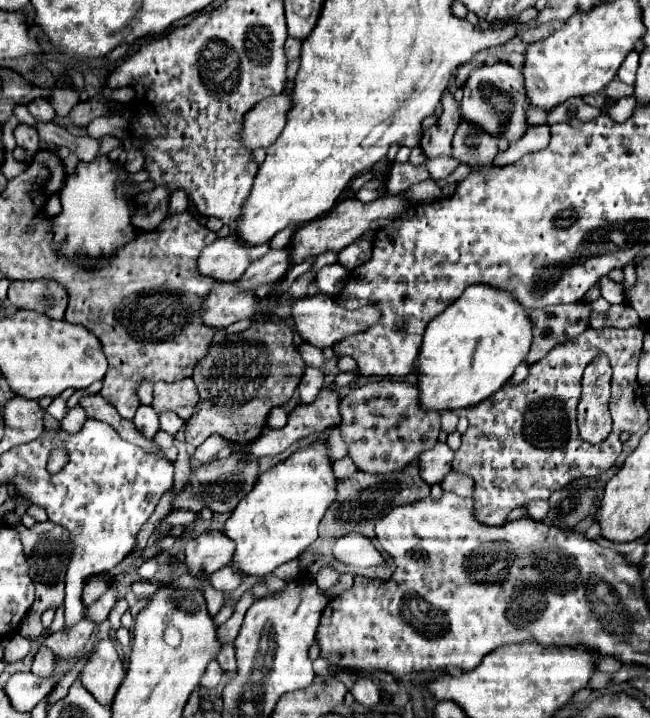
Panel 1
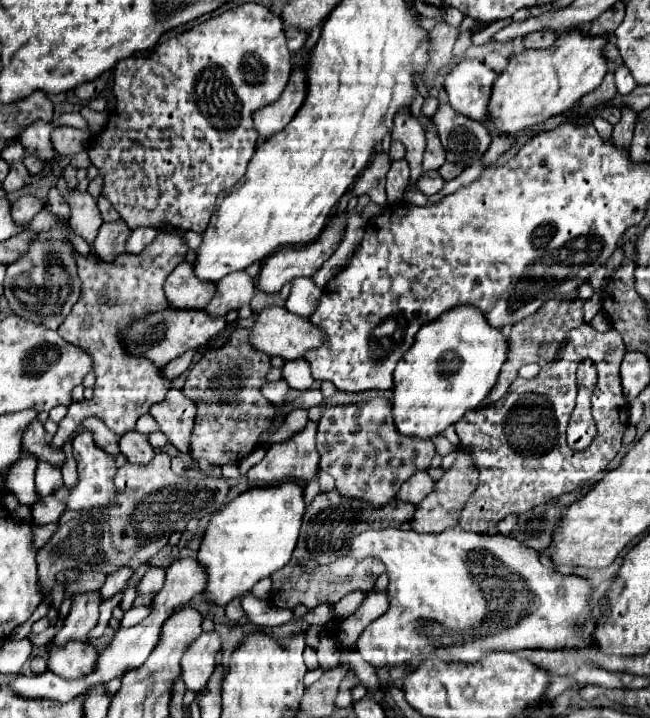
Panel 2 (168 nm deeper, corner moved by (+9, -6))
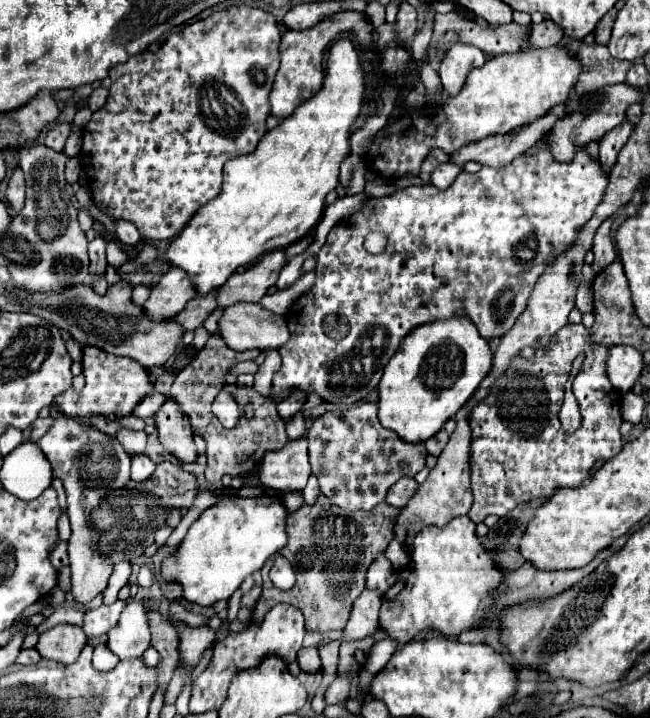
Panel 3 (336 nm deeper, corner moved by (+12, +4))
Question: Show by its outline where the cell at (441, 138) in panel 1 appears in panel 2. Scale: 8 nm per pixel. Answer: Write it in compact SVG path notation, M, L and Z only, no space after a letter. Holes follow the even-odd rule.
M425 117L423 129L425 129L425 139L427 139L427 147L425 147L425 153L423 153L423 171L439 169L445 163L445 151L443 151L443 145L439 141L435 123L429 117Z

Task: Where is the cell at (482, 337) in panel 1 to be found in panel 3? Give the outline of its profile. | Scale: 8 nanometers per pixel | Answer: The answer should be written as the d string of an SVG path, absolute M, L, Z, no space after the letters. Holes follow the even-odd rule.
M452 317L452 321L420 325L420 329L414 329L408 337L404 337L400 349L394 353L394 357L388 361L384 369L384 375L378 383L378 419L386 429L398 433L398 437L408 443L428 441L444 427L444 423L450 417L458 413L460 407L464 407L470 401L482 379L488 375L490 367L492 351L488 343L480 337L472 321L464 321L464 317Z

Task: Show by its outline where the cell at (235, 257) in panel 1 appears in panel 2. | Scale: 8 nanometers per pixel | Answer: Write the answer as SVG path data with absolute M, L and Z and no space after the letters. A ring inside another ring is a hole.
M179 263L165 283L165 295L171 307L207 307L215 291L215 283L195 275L193 263Z

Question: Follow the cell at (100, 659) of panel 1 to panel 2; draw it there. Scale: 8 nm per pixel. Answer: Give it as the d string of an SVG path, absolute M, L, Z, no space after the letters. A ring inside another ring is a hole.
M67 643L65 647L53 647L49 651L49 671L73 681L93 673L97 659L99 651L91 643Z

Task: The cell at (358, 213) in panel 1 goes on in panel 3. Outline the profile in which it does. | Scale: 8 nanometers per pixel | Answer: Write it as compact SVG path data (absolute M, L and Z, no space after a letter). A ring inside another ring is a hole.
M284 251L268 253L256 265L250 265L242 273L234 273L220 289L216 289L218 307L230 307L234 303L258 303L266 291L276 283L280 269L286 265Z

